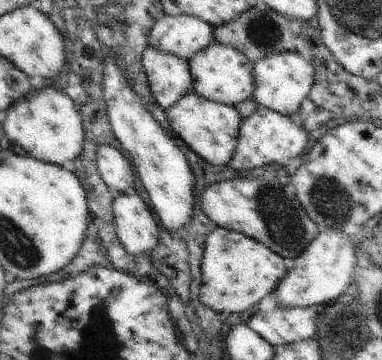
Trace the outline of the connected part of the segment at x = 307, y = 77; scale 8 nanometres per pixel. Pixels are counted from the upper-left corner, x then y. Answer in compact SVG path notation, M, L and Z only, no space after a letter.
M297 51L272 54L268 58L262 58L253 63L254 90L252 90L251 97L259 107L269 108L290 118L299 112L302 102L308 99L308 94L314 84L314 72L312 62L302 58Z

